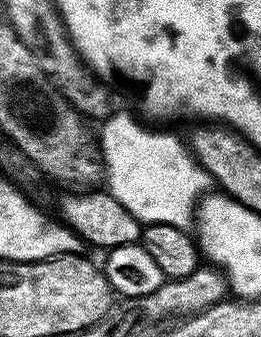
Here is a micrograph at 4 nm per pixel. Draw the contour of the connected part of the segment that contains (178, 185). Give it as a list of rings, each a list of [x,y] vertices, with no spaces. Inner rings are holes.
[[[119,111],[103,118],[101,125],[104,126],[100,133],[98,129],[98,144],[104,162],[107,192],[144,225],[166,223],[170,227],[188,229],[193,224],[200,198],[213,188],[213,179],[192,156],[192,150],[185,142],[183,145],[172,133],[155,133],[154,130],[147,129],[152,127],[143,120],[140,121]]]

